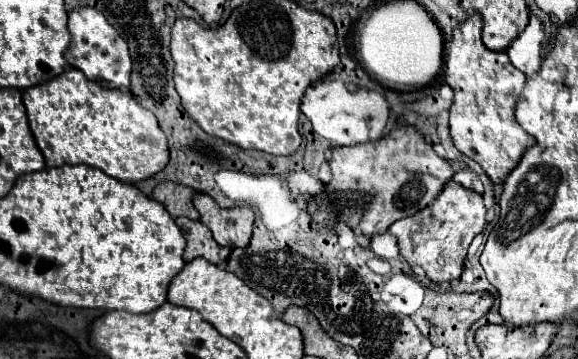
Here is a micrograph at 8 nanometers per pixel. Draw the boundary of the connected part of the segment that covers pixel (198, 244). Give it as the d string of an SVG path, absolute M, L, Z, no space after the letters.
M187 217L175 219L177 227L181 229L183 237L187 239L187 247L183 253L185 261L191 261L195 257L205 257L211 263L219 261L219 243L213 239L211 231L201 221L191 221Z

